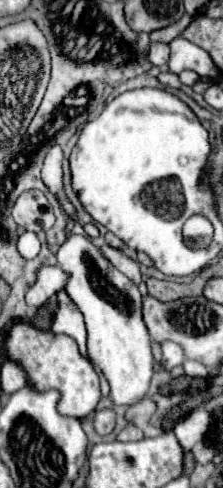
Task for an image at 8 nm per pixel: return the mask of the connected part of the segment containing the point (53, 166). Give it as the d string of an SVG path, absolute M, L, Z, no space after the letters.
M54 146L46 154L44 168L42 168L42 182L56 196L56 200L60 202L60 208L70 216L68 226L74 226L76 224L76 210L74 210L72 202L66 198L64 186L62 186L62 148L60 146Z

